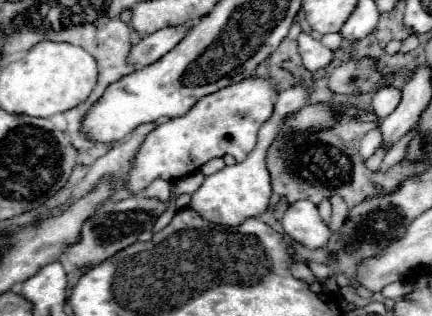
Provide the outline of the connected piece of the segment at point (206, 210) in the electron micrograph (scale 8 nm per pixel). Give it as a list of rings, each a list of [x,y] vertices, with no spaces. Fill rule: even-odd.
[[[300,82],[300,86],[290,86],[290,88],[282,90],[278,94],[272,118],[258,132],[256,148],[248,154],[248,158],[244,162],[236,162],[234,166],[224,166],[220,172],[206,176],[204,184],[192,194],[190,208],[194,208],[204,220],[208,220],[212,224],[222,224],[222,226],[240,226],[240,222],[244,222],[246,218],[260,216],[268,208],[268,200],[272,194],[270,174],[268,174],[268,168],[264,162],[266,150],[276,140],[278,130],[284,124],[284,118],[290,112],[302,108],[306,102],[308,102],[308,82]]]

